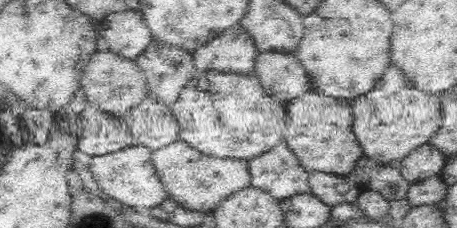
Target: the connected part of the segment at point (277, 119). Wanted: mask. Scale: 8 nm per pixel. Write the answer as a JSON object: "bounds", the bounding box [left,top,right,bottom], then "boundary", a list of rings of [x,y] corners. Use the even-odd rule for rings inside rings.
{"bounds":[172,72,285,161],"boundary":[[[195,72],[193,80],[178,94],[172,110],[181,128],[181,140],[217,158],[249,161],[285,142],[285,106],[271,92],[263,92],[261,80],[255,74]],[[273,106],[277,106],[277,112],[273,112]]]}

